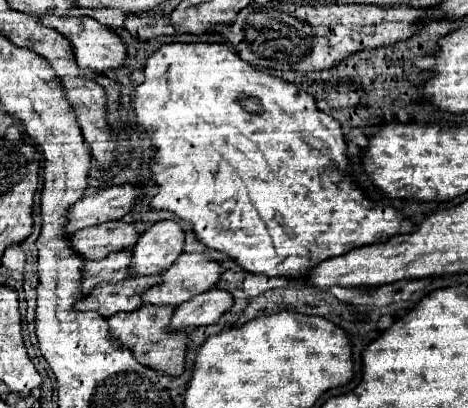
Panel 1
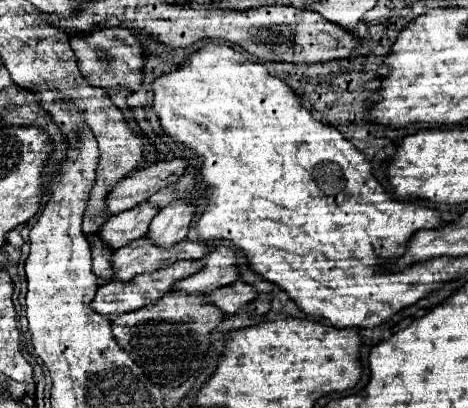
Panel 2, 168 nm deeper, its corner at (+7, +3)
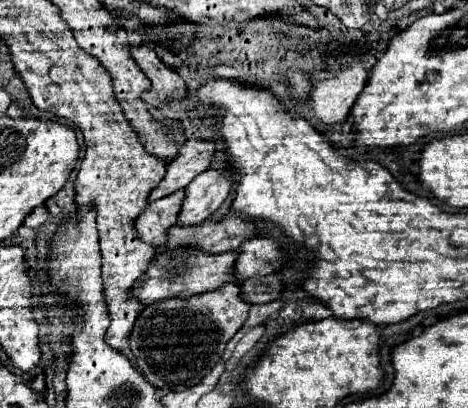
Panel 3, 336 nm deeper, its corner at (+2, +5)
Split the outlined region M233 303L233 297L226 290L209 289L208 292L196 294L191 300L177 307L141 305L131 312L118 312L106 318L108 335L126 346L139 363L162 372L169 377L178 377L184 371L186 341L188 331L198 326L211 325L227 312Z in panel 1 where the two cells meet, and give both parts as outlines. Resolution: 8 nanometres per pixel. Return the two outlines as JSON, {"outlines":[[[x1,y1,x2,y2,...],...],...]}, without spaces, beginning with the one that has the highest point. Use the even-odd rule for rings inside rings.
{"outlines":[[[209,289,208,292,196,294,191,300,174,307,170,320,170,330,186,330,198,326,211,325,227,312,233,303,233,297,226,290]],[[141,305,131,312,118,312,106,318,108,335,131,350,139,363,156,369,163,375,178,377,184,371,188,331,170,330,169,324,173,311,174,307,169,306]]]}

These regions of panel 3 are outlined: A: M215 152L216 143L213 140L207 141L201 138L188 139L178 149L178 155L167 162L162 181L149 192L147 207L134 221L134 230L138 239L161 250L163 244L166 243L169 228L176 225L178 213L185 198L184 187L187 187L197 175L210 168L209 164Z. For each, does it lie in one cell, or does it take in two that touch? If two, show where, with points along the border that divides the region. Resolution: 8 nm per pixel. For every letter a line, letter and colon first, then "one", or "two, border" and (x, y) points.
A: two, border (183, 189), (180, 188), (161, 198), (148, 202)

